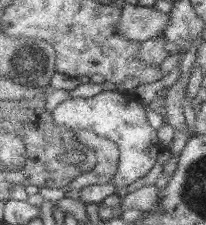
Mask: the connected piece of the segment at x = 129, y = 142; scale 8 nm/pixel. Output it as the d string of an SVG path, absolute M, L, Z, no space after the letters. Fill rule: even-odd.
M104 90L89 98L69 97L52 110L51 118L56 126L73 132L79 129L89 130L117 145L118 162L113 176L108 180L116 188L126 187L137 178L145 176L161 151L156 130L147 123L143 104L123 96L123 92Z

